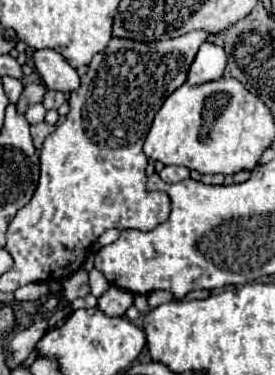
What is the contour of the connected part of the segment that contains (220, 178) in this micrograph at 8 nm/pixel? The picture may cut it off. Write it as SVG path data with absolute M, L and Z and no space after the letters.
M196 170L192 172L192 178L198 182L204 182L204 184L224 184L226 182L224 174L200 174Z

